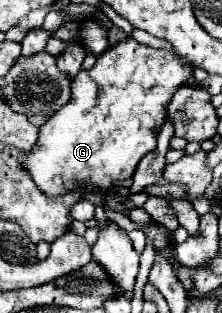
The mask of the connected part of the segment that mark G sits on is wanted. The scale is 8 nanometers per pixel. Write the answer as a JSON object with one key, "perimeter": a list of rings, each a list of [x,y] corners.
{"perimeter":[[[127,39],[127,41],[123,41],[123,43],[119,43],[119,45],[111,47],[111,49],[107,49],[105,53],[97,55],[97,61],[95,61],[93,69],[89,69],[89,71],[79,71],[79,73],[77,73],[77,77],[75,77],[73,83],[71,83],[71,99],[69,99],[69,103],[67,103],[65,107],[61,107],[51,119],[47,119],[47,123],[39,129],[39,139],[37,139],[35,147],[33,147],[27,155],[19,157],[17,161],[23,165],[25,171],[29,171],[29,175],[31,175],[33,181],[35,181],[35,185],[37,185],[47,197],[61,197],[61,195],[71,193],[71,191],[111,191],[113,185],[119,185],[121,181],[131,179],[133,173],[135,173],[137,163],[139,163],[147,153],[151,153],[151,151],[155,149],[155,143],[157,143],[157,127],[165,121],[165,105],[169,103],[169,97],[173,97],[173,93],[177,91],[177,87],[179,87],[185,79],[189,79],[191,75],[193,75],[193,69],[191,69],[191,67],[183,67],[183,65],[179,63],[177,55],[167,53],[167,51],[163,51],[163,49],[153,49],[153,47],[147,47],[147,45],[139,45],[139,43],[135,43],[133,39]]]}

